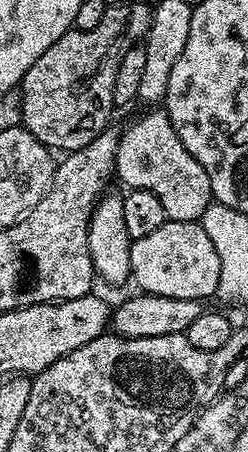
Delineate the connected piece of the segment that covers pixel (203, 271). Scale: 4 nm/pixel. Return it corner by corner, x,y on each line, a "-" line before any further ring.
166,219
164,226
159,226
153,234
133,241
130,275
140,282
143,292
206,302
218,291
220,257
208,234
204,234
201,223

